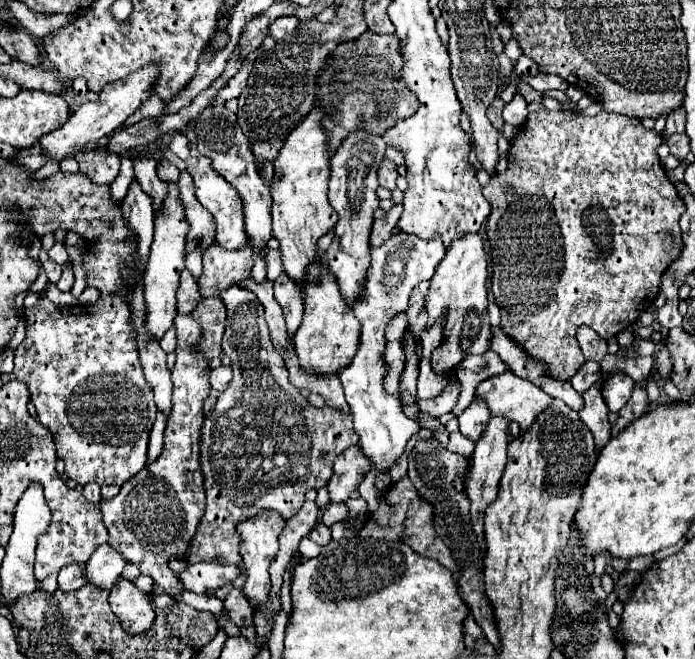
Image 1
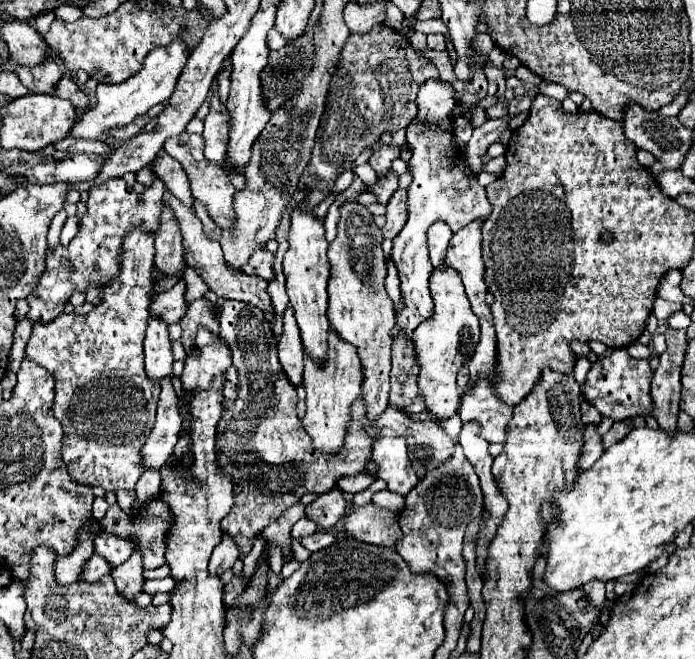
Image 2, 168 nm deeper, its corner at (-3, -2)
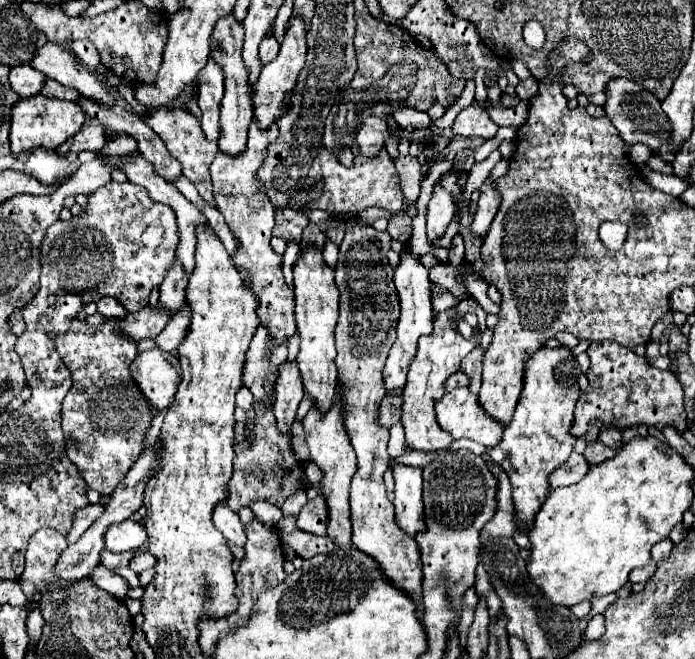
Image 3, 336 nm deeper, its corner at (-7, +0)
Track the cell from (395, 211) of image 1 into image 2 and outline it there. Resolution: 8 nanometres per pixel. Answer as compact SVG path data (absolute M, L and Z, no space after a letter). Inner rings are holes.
M398 188L396 194L392 194L390 198L390 204L386 206L386 224L382 228L382 234L384 238L394 238L400 228L404 228L404 222L406 222L406 190L404 188Z

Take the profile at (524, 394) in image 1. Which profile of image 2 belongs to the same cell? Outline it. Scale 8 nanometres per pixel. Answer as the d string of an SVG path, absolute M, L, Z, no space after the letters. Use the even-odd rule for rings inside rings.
M478 380L476 388L464 394L458 414L462 422L478 420L482 424L482 436L488 442L504 442L508 438L508 422L514 406L508 406L496 394L496 386L488 380Z

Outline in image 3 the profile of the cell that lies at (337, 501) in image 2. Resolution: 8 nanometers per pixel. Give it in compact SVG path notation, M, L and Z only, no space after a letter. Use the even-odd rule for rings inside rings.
M316 496L314 500L308 500L300 510L296 526L304 532L326 536L326 524L328 524L328 508L324 504L324 498Z

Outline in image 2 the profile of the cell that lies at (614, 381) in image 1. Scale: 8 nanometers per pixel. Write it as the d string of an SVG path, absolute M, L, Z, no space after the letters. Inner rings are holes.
M612 348L598 362L592 364L588 372L588 380L584 386L584 396L592 402L602 416L610 416L612 420L626 420L634 416L644 416L652 410L650 398L650 378L652 370L648 360L636 360L628 354L626 348Z

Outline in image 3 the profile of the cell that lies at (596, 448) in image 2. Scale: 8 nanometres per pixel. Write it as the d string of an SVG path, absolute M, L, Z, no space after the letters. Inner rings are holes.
M572 452L572 456L560 466L556 468L556 472L552 472L552 476L548 478L550 482L550 488L558 488L558 486L570 486L574 482L578 482L580 478L586 476L588 472L588 462L582 454L576 454Z

